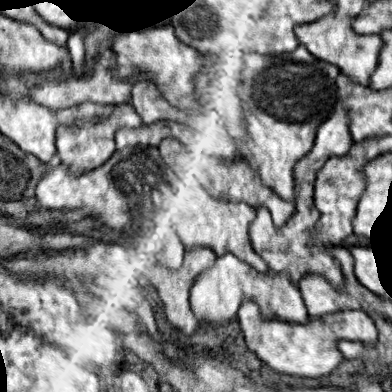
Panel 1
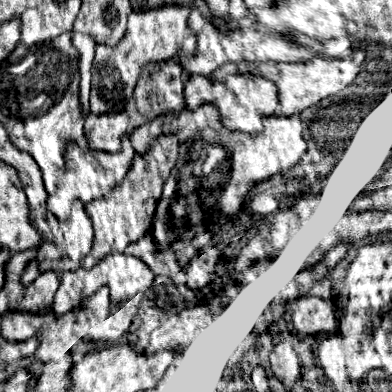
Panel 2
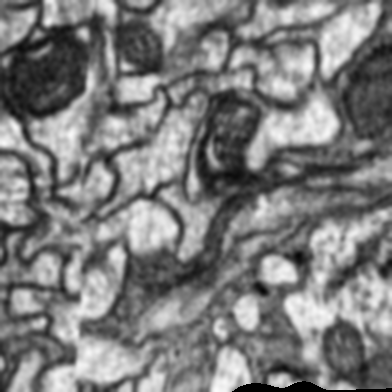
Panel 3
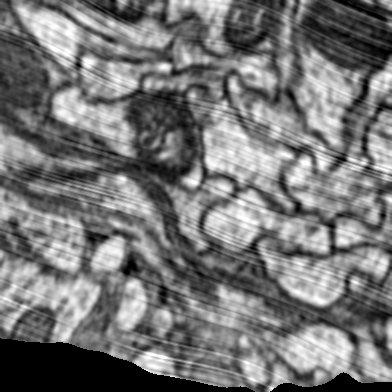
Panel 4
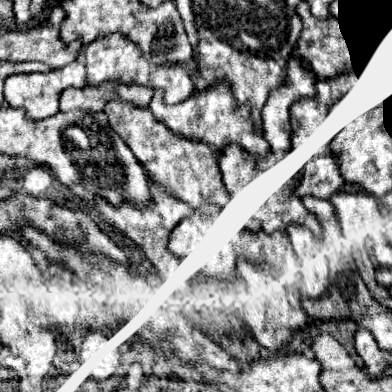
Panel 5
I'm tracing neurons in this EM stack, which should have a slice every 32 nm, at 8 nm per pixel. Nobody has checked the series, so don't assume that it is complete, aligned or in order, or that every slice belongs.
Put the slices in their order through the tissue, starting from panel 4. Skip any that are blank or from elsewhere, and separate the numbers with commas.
4, 1, 3, 2, 5

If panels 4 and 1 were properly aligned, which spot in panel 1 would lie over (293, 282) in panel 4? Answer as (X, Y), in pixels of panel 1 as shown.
(275, 352)

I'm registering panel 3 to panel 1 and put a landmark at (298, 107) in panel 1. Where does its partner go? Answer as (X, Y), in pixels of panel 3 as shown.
(42, 95)

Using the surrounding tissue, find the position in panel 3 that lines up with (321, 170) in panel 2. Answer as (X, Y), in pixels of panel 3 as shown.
(356, 150)

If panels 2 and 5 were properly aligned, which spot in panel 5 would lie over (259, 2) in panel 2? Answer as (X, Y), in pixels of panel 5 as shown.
(3, 8)

